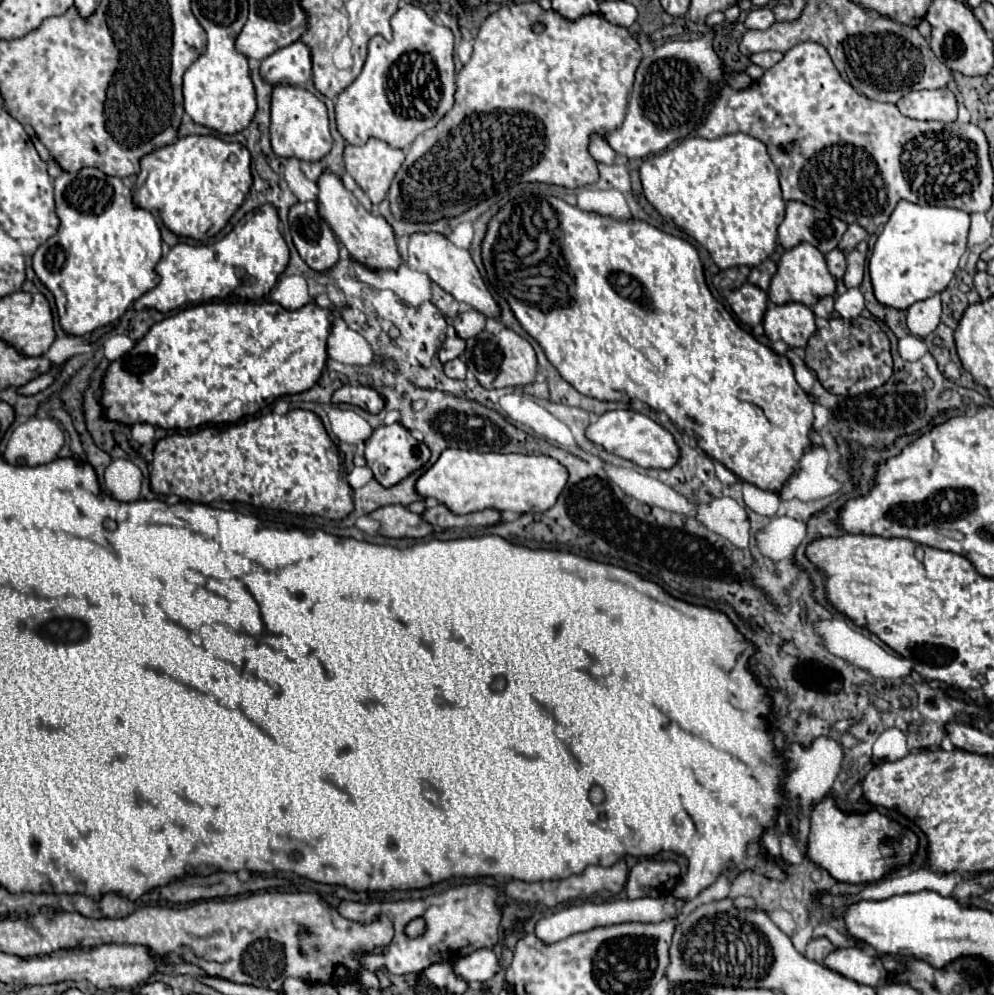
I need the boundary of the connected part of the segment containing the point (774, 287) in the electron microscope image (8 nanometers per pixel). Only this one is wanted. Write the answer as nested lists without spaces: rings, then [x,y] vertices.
[[[798,244],[798,248],[790,248],[782,254],[778,262],[778,270],[772,276],[768,298],[774,304],[786,304],[786,302],[800,302],[806,306],[814,306],[822,296],[832,296],[836,290],[834,276],[828,272],[822,252],[814,248],[812,244]]]

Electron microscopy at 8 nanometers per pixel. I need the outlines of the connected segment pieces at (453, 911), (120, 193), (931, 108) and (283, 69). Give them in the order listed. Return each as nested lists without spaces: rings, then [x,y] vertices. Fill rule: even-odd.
[[[472,882],[472,884],[462,884],[458,888],[450,888],[442,894],[428,896],[424,900],[398,900],[398,902],[370,902],[370,904],[358,904],[358,902],[342,902],[338,906],[340,914],[348,920],[358,920],[360,924],[370,924],[370,920],[378,920],[380,916],[390,918],[394,924],[394,940],[390,946],[382,952],[380,956],[366,956],[362,964],[366,970],[376,972],[380,968],[386,968],[390,974],[418,974],[426,970],[432,964],[440,962],[456,962],[462,956],[468,956],[470,952],[476,952],[478,948],[494,948],[499,941],[499,925],[502,918],[502,910],[495,905],[487,905],[486,902],[494,902],[498,896],[498,890],[482,884],[482,882]],[[414,918],[424,918],[426,920],[426,930],[424,934],[410,938],[404,930]]]
[[[82,168],[74,174],[62,172],[54,180],[54,196],[60,226],[58,232],[36,250],[32,268],[54,296],[62,330],[68,336],[84,336],[96,328],[116,322],[134,300],[158,286],[160,278],[154,272],[154,266],[162,256],[160,230],[156,218],[148,210],[132,204],[132,190],[126,188],[120,178],[106,176],[98,168]]]
[[[948,88],[910,92],[896,104],[900,112],[914,120],[942,120],[954,122],[958,116],[958,102]]]
[[[294,42],[264,58],[260,74],[270,84],[300,86],[312,78],[312,52],[306,44]]]

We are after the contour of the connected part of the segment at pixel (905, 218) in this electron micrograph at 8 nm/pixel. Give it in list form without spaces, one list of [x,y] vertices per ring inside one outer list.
[[[902,200],[878,236],[868,262],[876,300],[890,308],[906,310],[910,304],[946,290],[966,252],[968,228],[970,214],[958,208],[918,206]]]

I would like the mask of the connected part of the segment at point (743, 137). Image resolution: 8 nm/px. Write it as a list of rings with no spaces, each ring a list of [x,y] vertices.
[[[736,132],[714,140],[706,138],[684,138],[676,146],[662,154],[650,156],[640,166],[640,180],[644,186],[644,196],[658,210],[658,214],[668,222],[676,224],[682,232],[692,236],[700,246],[704,246],[718,268],[726,270],[732,266],[758,266],[776,248],[778,226],[784,220],[786,202],[782,200],[778,184],[778,168],[770,160],[766,146],[748,134]]]

